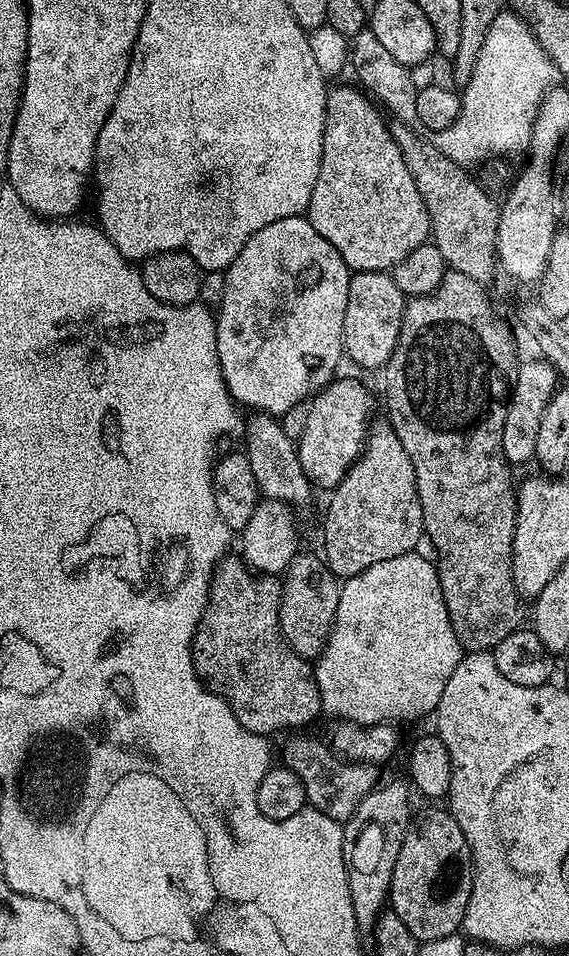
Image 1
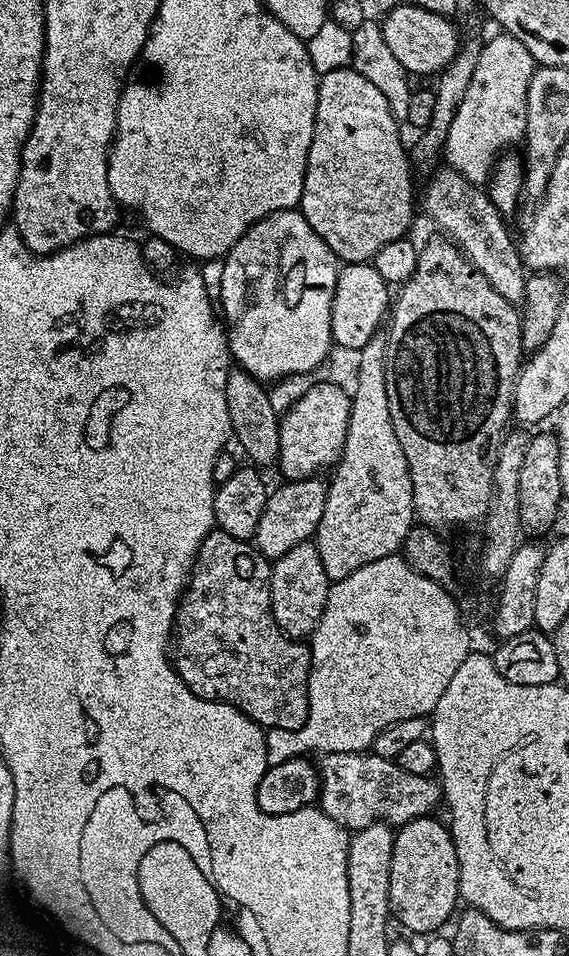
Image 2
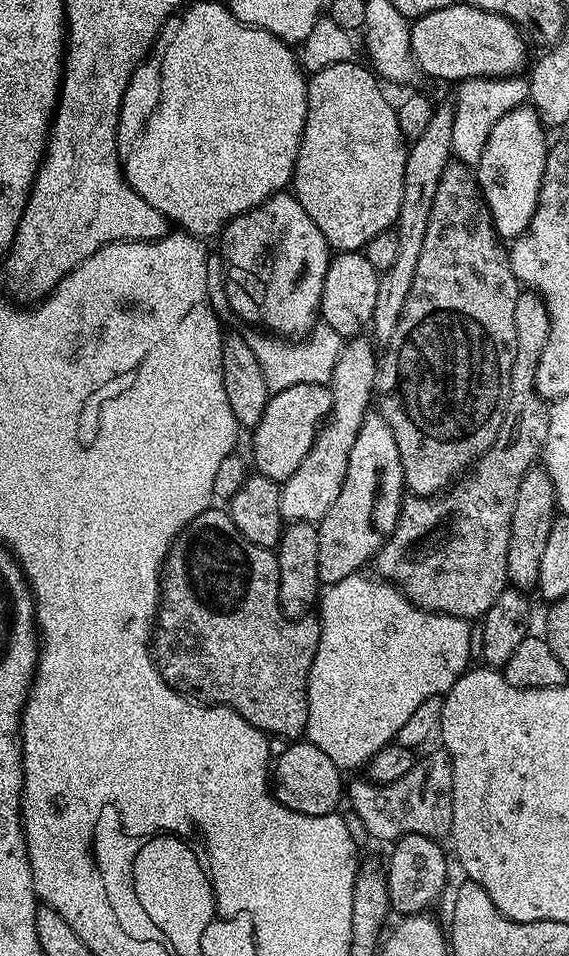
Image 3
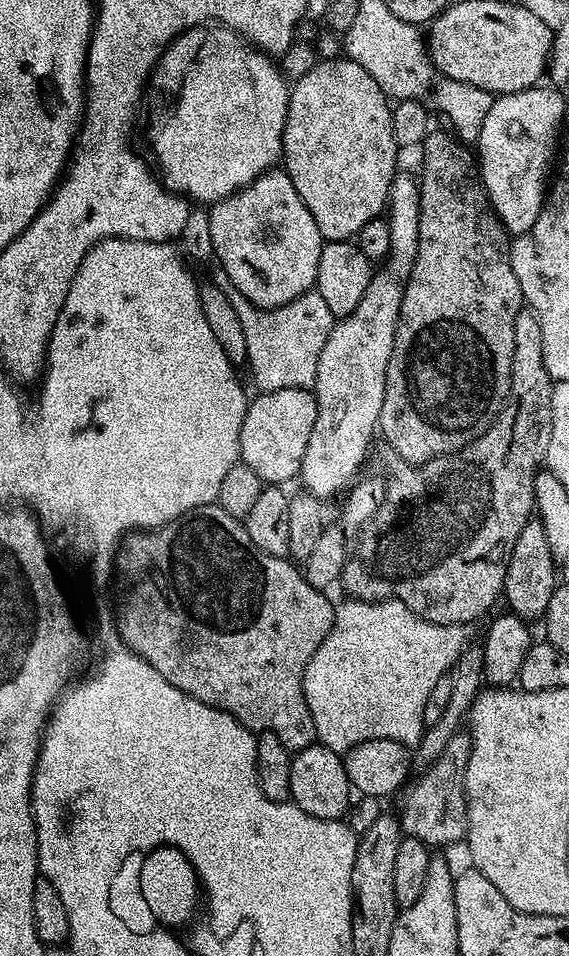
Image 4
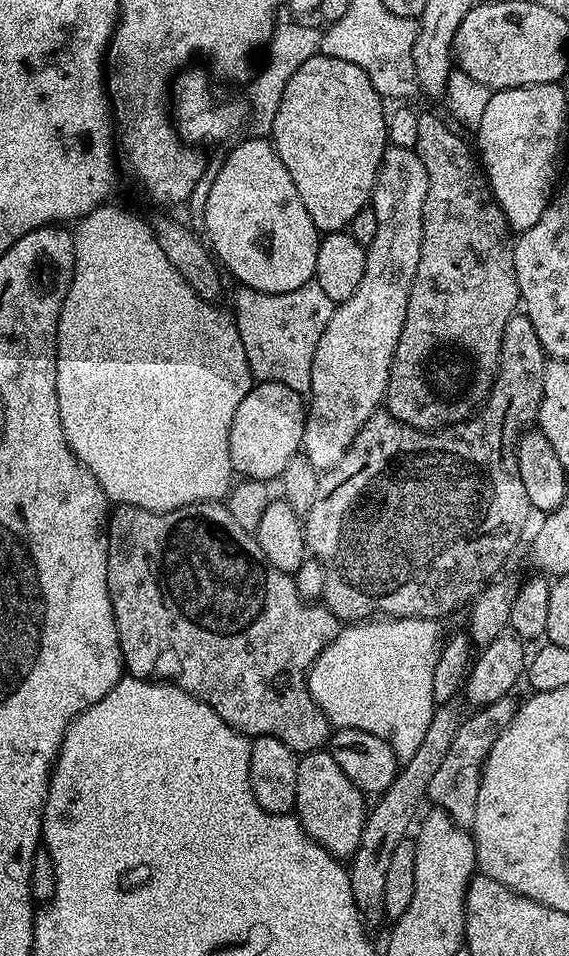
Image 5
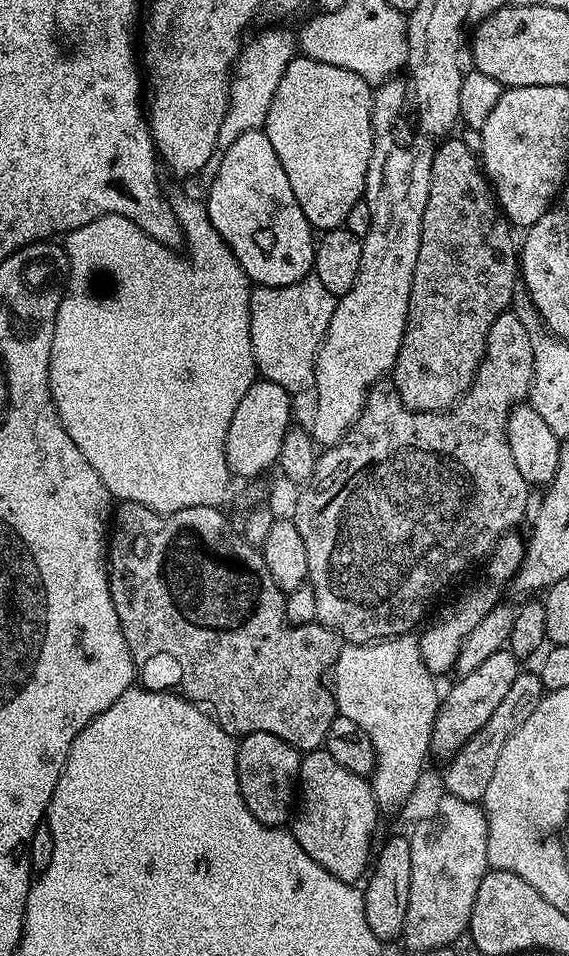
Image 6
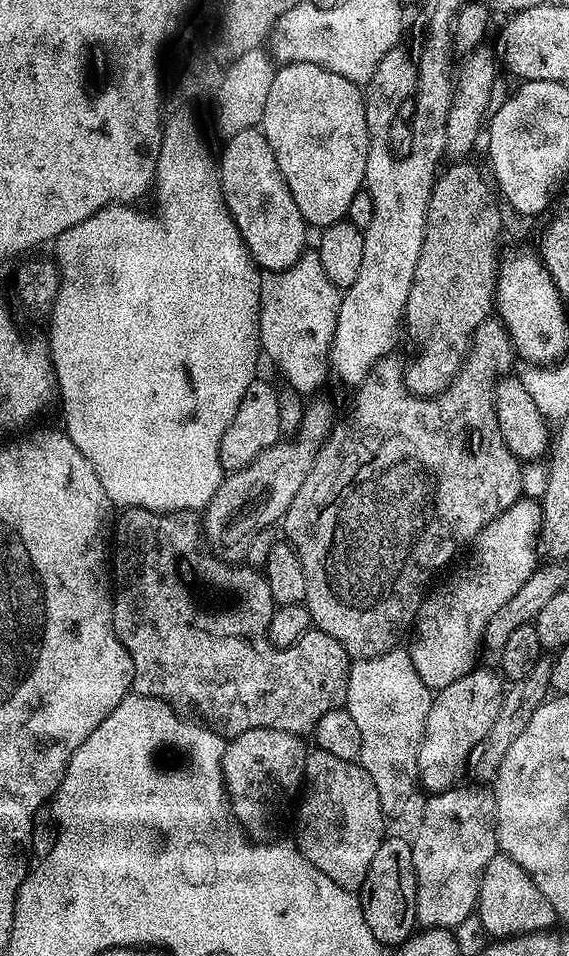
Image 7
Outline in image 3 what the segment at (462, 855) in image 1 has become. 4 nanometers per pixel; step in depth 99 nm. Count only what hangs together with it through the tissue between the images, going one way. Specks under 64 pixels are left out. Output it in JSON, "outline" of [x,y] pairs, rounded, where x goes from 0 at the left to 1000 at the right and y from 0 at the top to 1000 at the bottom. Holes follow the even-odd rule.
{"outline":[[[714,872],[705,879],[687,884],[689,892],[682,895],[684,944],[691,955],[703,954],[705,959],[736,958],[750,955],[752,950],[780,933],[787,925],[787,900],[773,888],[772,878],[742,872]]]}

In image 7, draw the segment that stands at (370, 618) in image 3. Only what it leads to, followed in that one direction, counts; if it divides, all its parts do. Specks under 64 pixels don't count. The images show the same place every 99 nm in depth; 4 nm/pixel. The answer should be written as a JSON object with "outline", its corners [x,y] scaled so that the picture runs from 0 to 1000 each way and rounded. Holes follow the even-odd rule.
{"outline":[[[708,677],[649,690],[626,690],[612,700],[612,734],[615,751],[636,767],[631,798],[650,810],[677,855],[703,854],[735,829],[735,789],[745,760],[763,729],[761,721],[735,709],[728,692]]]}

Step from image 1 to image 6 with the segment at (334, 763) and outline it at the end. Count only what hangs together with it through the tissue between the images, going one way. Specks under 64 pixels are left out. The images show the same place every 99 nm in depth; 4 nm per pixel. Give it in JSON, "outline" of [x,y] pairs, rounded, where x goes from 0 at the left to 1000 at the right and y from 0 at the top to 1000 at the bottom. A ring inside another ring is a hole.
{"outline":[[[914,705],[903,709],[902,717],[875,736],[861,753],[786,796],[787,804],[780,808],[780,820],[787,823],[782,824],[786,832],[803,833],[828,841],[849,838],[854,822],[861,822],[861,813],[866,812],[868,801],[875,797],[875,789],[882,789],[882,780],[889,780],[889,776],[907,767],[910,759],[917,759],[917,755],[924,755],[924,751],[938,747],[946,734],[958,726],[960,722],[947,706]]]}

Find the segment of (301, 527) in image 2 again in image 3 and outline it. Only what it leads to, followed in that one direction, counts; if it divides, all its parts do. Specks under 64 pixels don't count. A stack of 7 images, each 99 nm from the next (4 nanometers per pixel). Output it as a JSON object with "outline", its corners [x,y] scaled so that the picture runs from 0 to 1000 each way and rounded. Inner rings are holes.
{"outline":[[[613,355],[608,362],[599,363],[580,399],[583,430],[555,453],[555,461],[545,467],[538,479],[531,479],[531,487],[524,487],[524,492],[517,492],[517,496],[510,496],[510,500],[492,506],[494,545],[515,548],[533,544],[568,544],[580,529],[587,529],[587,521],[594,521],[601,513],[608,487],[615,483],[615,470],[622,468],[622,458],[629,458],[629,450],[650,429],[652,423],[647,422],[652,418],[656,422],[664,392],[664,368],[661,372],[652,355],[640,355]]]}

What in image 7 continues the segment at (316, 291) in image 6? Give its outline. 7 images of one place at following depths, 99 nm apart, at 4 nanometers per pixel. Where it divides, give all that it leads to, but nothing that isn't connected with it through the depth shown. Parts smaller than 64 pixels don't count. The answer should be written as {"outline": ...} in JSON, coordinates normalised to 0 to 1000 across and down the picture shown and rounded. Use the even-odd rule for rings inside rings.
{"outline":[[[536,262],[517,278],[494,285],[473,285],[457,294],[457,362],[462,371],[485,380],[487,387],[503,393],[501,401],[518,410],[555,410],[568,404],[569,396],[580,393],[583,355],[599,309],[599,302],[591,301],[580,291],[573,291],[573,282],[566,282],[566,270],[555,262]]]}

